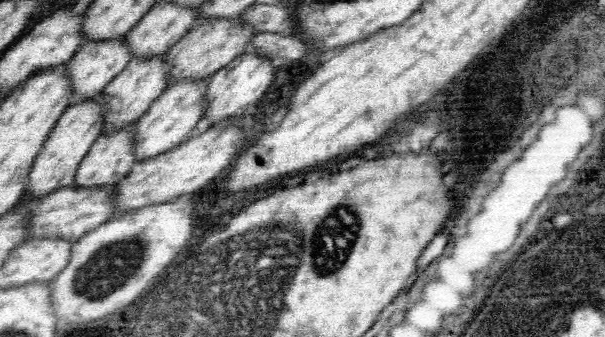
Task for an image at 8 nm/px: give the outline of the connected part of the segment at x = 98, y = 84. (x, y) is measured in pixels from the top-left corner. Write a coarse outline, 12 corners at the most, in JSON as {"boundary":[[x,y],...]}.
{"boundary":[[125,36],[82,40],[66,64],[73,100],[99,96],[131,59]]}

